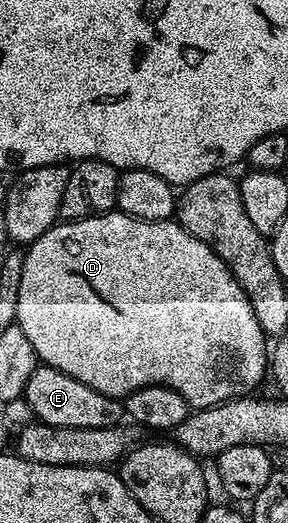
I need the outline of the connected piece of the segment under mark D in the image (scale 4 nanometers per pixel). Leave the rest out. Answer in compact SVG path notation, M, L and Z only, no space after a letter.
M109 212L93 214L90 218L64 220L51 226L27 247L24 255L22 285L18 288L16 325L22 328L22 332L26 332L30 348L34 348L37 359L43 365L58 372L66 372L66 376L74 376L74 380L82 380L82 384L94 388L94 392L102 392L106 396L121 400L147 386L165 386L178 392L178 396L182 396L182 400L186 400L189 407L205 410L229 402L231 398L251 395L255 391L252 389L266 378L270 370L270 346L269 343L264 343L266 335L258 324L258 316L254 316L254 308L250 308L246 292L242 292L238 280L234 280L226 263L205 242L194 237L176 220L151 222L138 220L129 214Z

